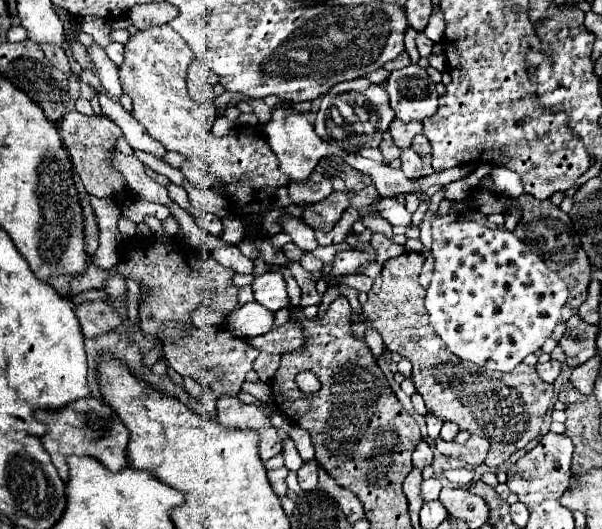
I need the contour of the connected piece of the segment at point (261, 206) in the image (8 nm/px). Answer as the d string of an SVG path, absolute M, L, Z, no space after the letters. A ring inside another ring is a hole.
M156 26L156 28L130 36L130 40L126 44L126 58L124 58L124 64L120 66L120 84L122 84L122 90L134 102L132 116L166 150L176 150L176 152L182 152L184 156L188 156L190 164L184 164L180 170L196 188L206 190L212 186L210 178L220 178L228 186L226 196L230 198L232 208L236 212L250 214L250 216L262 216L266 210L270 210L276 188L288 186L290 180L276 168L276 156L272 156L268 142L264 140L262 134L258 136L254 128L232 128L230 134L224 138L216 138L212 134L212 126L216 120L214 104L196 104L186 92L186 72L192 66L192 62L194 62L194 54L192 54L190 46L170 26Z

